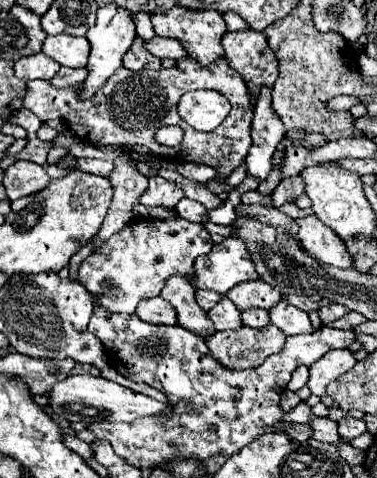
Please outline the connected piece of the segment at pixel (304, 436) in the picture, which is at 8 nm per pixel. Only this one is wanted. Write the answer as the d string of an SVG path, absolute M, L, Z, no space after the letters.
M292 424L292 426L286 428L286 434L292 436L294 440L298 440L298 442L304 442L312 436L310 434L310 424Z

